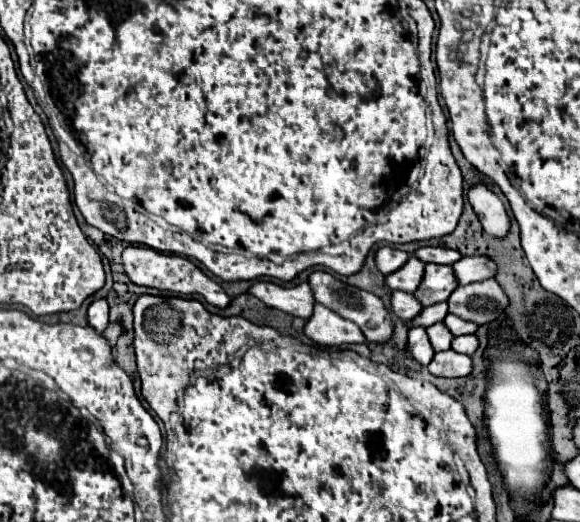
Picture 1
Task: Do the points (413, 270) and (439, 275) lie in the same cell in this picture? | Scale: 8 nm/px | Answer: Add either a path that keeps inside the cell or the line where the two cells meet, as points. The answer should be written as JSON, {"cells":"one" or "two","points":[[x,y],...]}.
{"cells":"two","points":[[413,293],[416,292],[416,289],[418,287],[420,287],[421,280],[424,276],[425,263]]}

